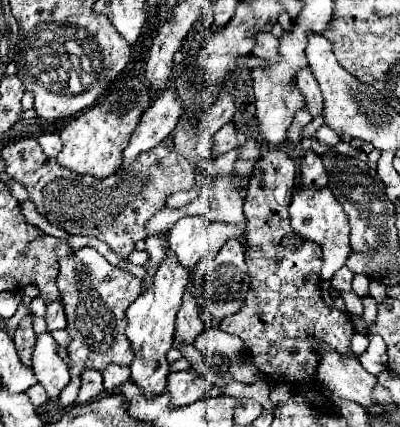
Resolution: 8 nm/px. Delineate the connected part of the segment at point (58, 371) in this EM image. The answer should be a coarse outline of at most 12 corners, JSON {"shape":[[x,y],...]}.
{"shape":[[49,332],[37,336],[33,372],[49,398],[69,384],[69,370]]}

